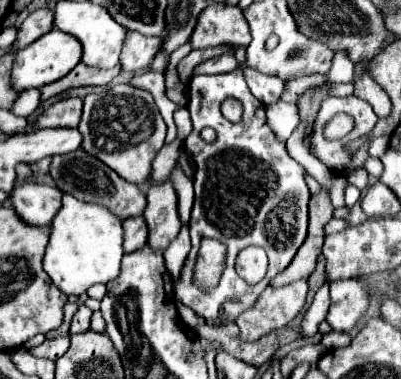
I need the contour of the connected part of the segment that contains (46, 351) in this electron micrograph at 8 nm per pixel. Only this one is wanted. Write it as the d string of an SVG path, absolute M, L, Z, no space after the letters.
M59 335L55 339L45 339L39 347L33 347L31 353L35 357L45 357L55 361L57 357L61 357L65 351L69 349L69 335Z

